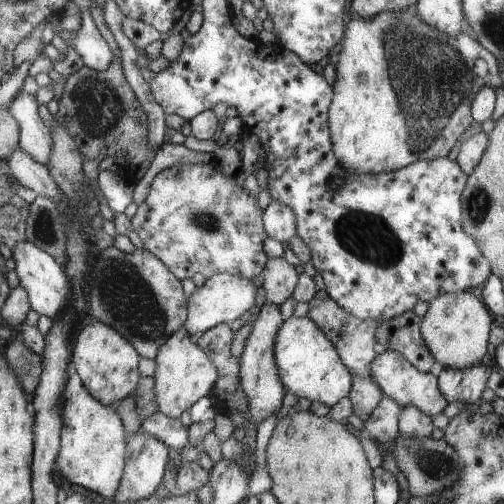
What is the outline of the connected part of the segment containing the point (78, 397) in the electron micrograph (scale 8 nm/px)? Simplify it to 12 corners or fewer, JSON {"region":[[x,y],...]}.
{"region":[[77,373],[59,476],[114,498],[128,457],[121,415]]}

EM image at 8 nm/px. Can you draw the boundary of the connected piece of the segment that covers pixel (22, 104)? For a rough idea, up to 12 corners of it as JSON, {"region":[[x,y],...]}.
{"region":[[28,75],[9,109],[21,127],[20,148],[48,166],[52,134],[38,113]]}

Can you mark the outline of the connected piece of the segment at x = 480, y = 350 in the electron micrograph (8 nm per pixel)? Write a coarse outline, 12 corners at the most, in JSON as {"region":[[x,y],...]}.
{"region":[[476,291],[442,292],[421,318],[436,362],[482,362],[493,318]]}

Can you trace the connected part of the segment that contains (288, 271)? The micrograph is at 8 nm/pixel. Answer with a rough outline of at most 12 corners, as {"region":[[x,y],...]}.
{"region":[[284,257],[269,258],[261,295],[281,306],[299,280]]}

